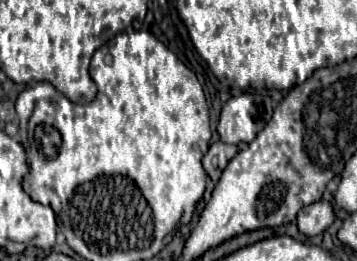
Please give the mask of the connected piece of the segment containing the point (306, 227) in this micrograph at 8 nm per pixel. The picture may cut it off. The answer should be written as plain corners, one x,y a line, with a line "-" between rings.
318,201
318,203
312,203
300,211
298,229
308,237
320,235
322,231
326,231
334,223
334,219
336,217
334,217
332,203

